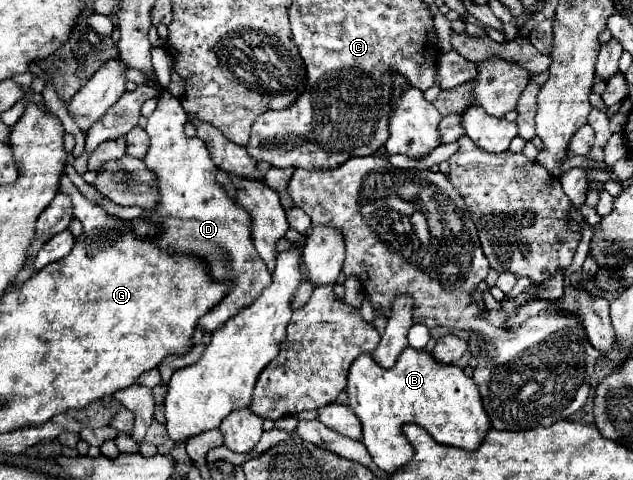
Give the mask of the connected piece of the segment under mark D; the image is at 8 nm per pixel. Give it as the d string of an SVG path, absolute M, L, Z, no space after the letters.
M164 87L158 97L156 111L148 117L146 133L150 135L150 149L144 157L144 163L152 173L156 173L160 189L160 205L164 209L148 209L148 215L142 217L148 225L156 227L156 235L150 241L168 255L192 255L200 259L212 279L232 281L226 299L222 299L212 315L204 315L200 325L204 331L212 333L222 327L236 313L254 303L258 293L270 285L270 271L264 261L258 257L250 233L250 217L244 207L228 195L224 185L216 181L220 169L208 155L204 141L198 137L184 135L186 113L180 105L180 99L174 97L168 87Z

